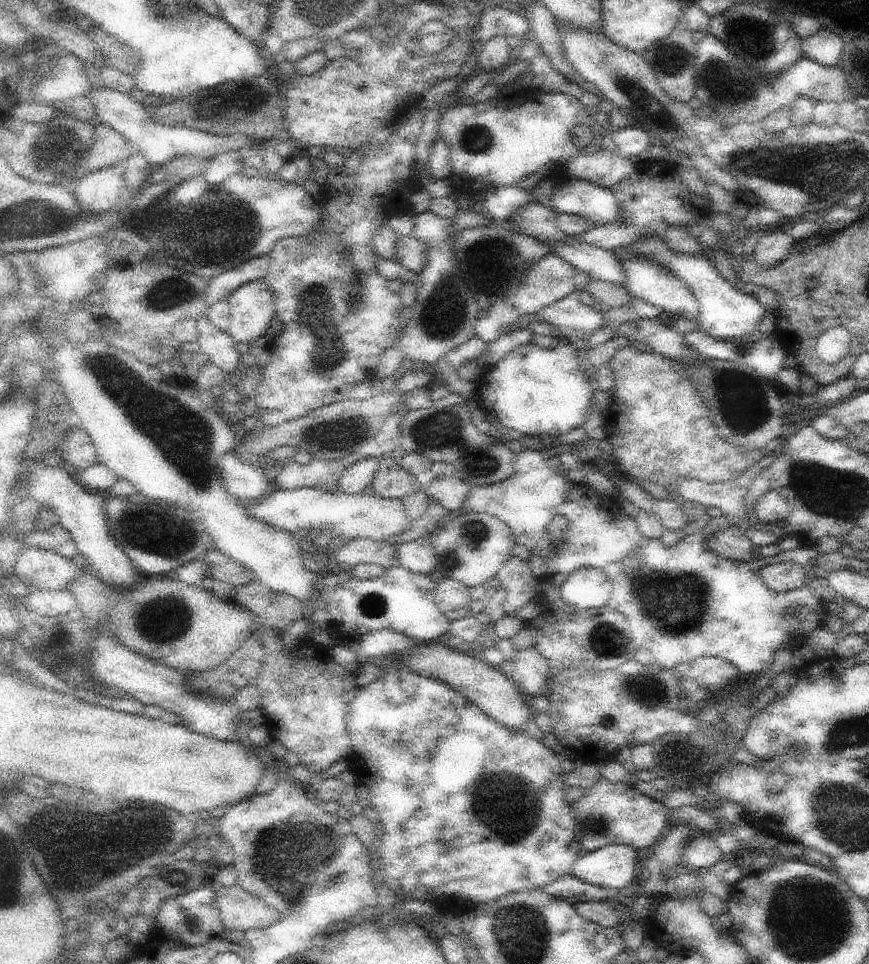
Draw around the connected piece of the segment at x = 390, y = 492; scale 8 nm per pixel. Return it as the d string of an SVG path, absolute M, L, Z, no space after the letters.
M395 458L379 460L373 483L370 486L377 495L389 499L400 499L418 492L421 484L416 475L410 474Z

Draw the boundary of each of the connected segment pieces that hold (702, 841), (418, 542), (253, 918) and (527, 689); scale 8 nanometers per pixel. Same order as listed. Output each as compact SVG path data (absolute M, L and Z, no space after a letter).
M704 832L688 843L685 848L684 866L693 867L700 871L711 870L712 866L722 858L722 851L714 845L715 835Z
M424 537L397 546L400 565L415 573L433 572L437 558L432 541L433 538Z
M239 884L231 887L214 885L215 901L224 928L230 931L264 929L278 922L281 914Z
M537 648L522 649L513 662L515 671L512 679L527 697L547 692L550 684L547 680L549 662L544 653Z

